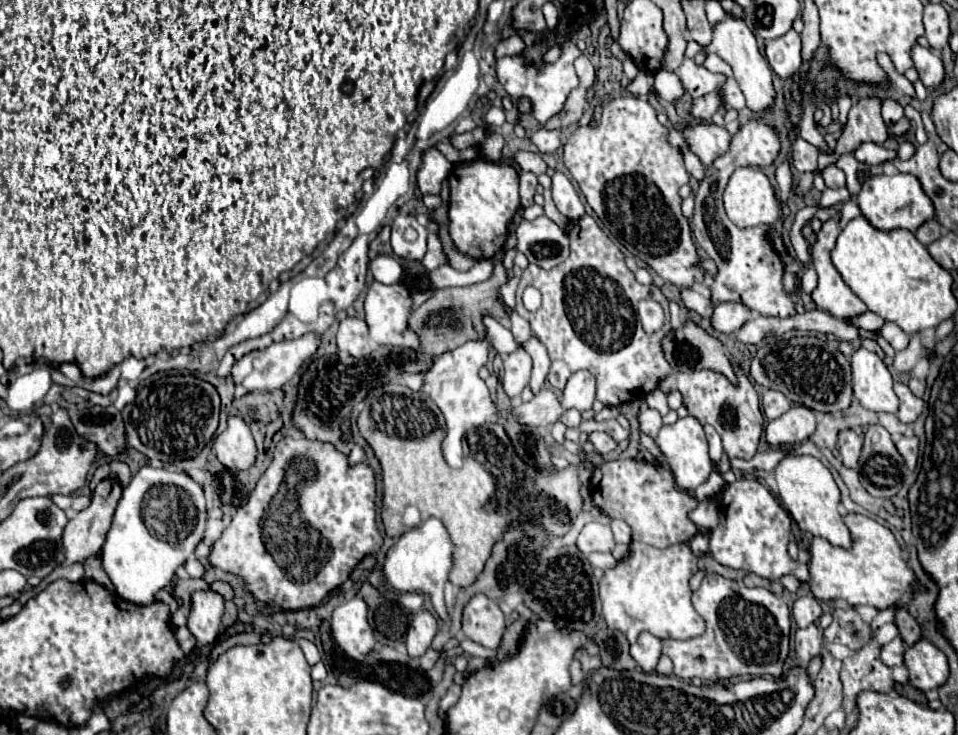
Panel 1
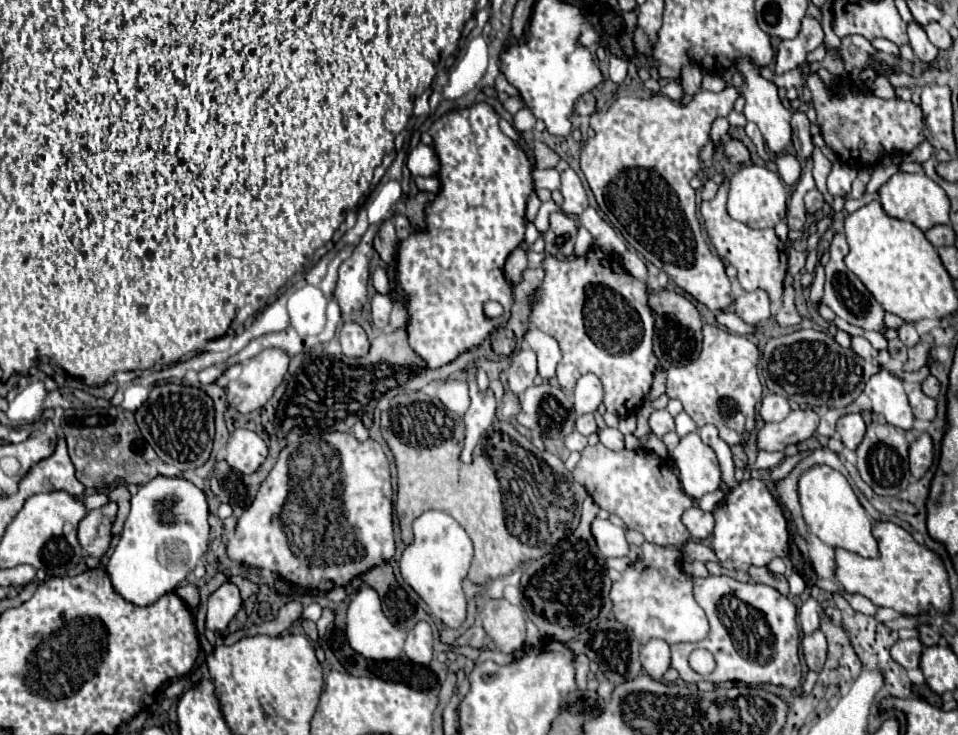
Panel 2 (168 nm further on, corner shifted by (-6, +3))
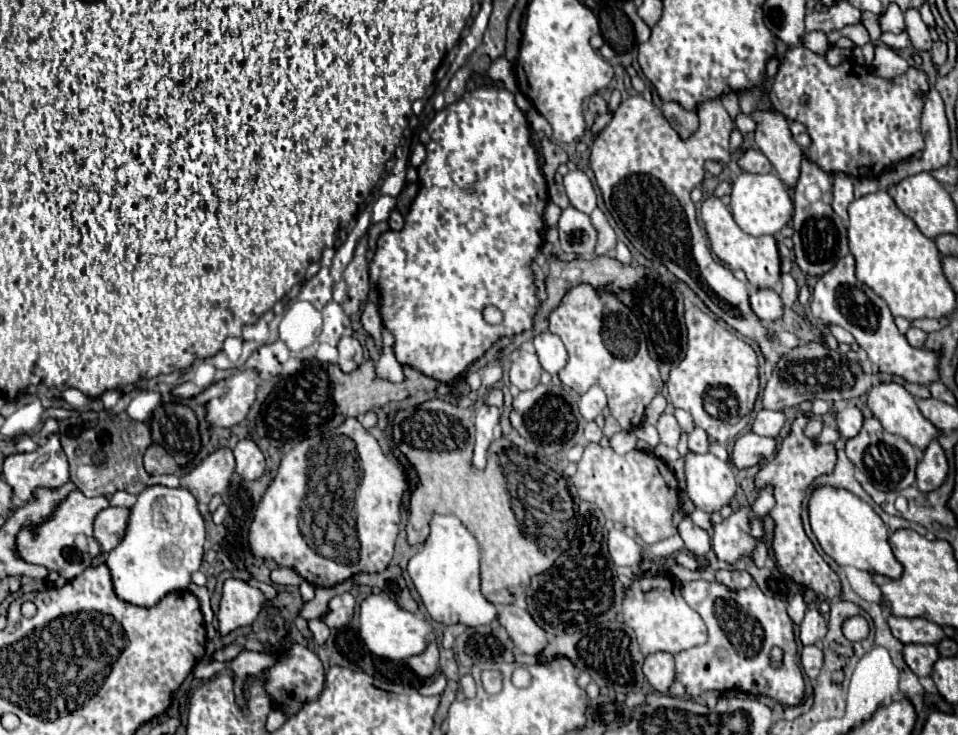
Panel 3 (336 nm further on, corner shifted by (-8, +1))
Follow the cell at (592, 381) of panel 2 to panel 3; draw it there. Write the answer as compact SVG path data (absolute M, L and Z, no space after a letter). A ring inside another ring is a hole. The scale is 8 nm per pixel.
M592 386L586 394L580 398L580 412L584 420L594 420L602 410L606 408L606 394L600 386Z

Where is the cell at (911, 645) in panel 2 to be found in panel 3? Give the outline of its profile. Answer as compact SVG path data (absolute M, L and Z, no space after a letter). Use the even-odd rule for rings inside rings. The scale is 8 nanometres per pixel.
M906 644L904 646L904 660L910 666L910 670L918 676L930 676L932 674L932 666L936 664L936 660L940 658L938 648L932 644Z

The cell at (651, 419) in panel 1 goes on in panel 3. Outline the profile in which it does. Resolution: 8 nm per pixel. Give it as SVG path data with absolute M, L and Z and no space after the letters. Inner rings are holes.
M662 414L660 420L658 420L658 424L656 424L656 428L658 428L662 444L672 446L672 448L678 446L682 430L680 430L680 424L676 422L676 418L672 414Z

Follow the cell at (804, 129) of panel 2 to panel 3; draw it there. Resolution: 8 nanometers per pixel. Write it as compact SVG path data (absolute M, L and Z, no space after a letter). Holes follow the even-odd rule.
M802 160L802 172L800 180L794 190L794 260L800 266L800 270L806 276L820 278L828 274L834 264L848 254L848 236L844 222L832 212L832 176L826 172L820 172L814 164L808 164L808 160Z

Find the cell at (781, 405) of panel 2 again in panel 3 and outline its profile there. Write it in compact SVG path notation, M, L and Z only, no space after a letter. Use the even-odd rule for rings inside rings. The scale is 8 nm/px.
M760 410L754 418L752 424L752 432L758 436L778 436L780 428L784 426L784 414L782 412L768 412L768 410Z

